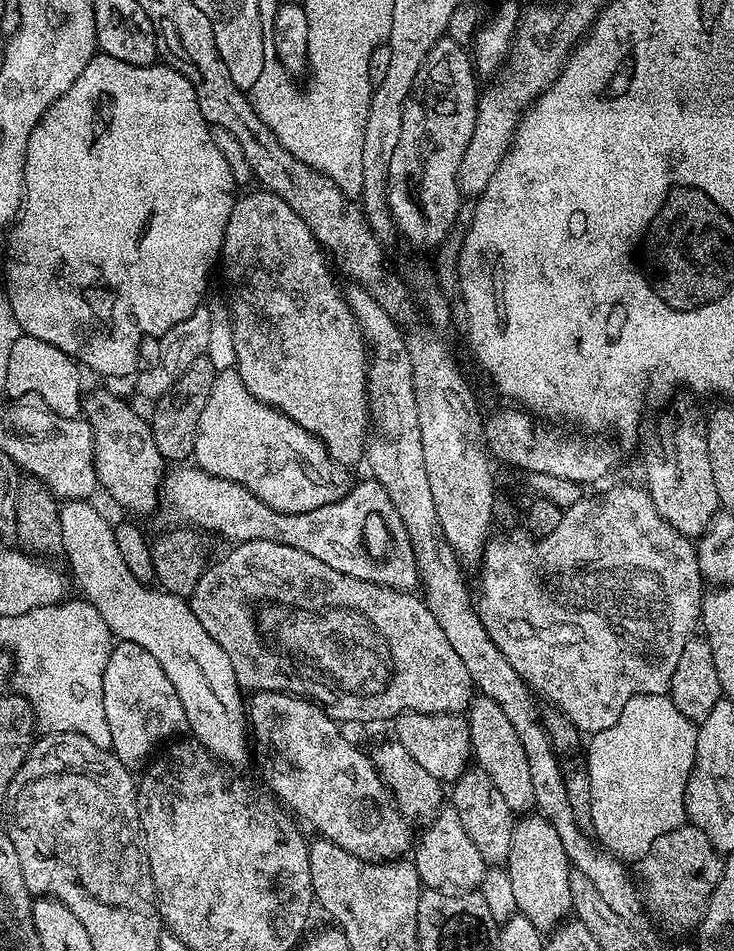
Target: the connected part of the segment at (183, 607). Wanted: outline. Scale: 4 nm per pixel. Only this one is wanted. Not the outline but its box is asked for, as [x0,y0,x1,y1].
[60,500,250,765]

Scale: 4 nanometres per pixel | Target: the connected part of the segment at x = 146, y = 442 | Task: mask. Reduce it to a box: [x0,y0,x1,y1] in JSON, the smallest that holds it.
[82,392,166,512]

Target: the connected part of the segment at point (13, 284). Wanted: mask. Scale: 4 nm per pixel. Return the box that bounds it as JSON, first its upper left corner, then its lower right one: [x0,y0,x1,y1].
[4,54,238,377]

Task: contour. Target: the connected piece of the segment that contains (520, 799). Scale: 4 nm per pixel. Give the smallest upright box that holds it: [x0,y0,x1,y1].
[466,695,536,814]

